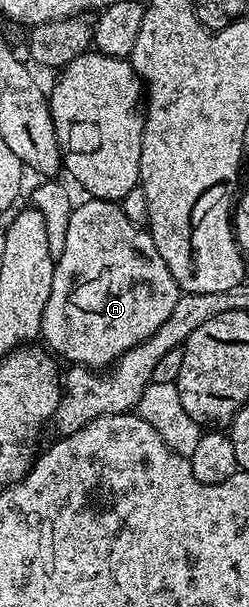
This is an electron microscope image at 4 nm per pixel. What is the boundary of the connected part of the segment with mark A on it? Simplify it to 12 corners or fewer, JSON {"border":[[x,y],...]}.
{"border":[[121,204],[70,210],[40,337],[102,371],[178,285]]}

